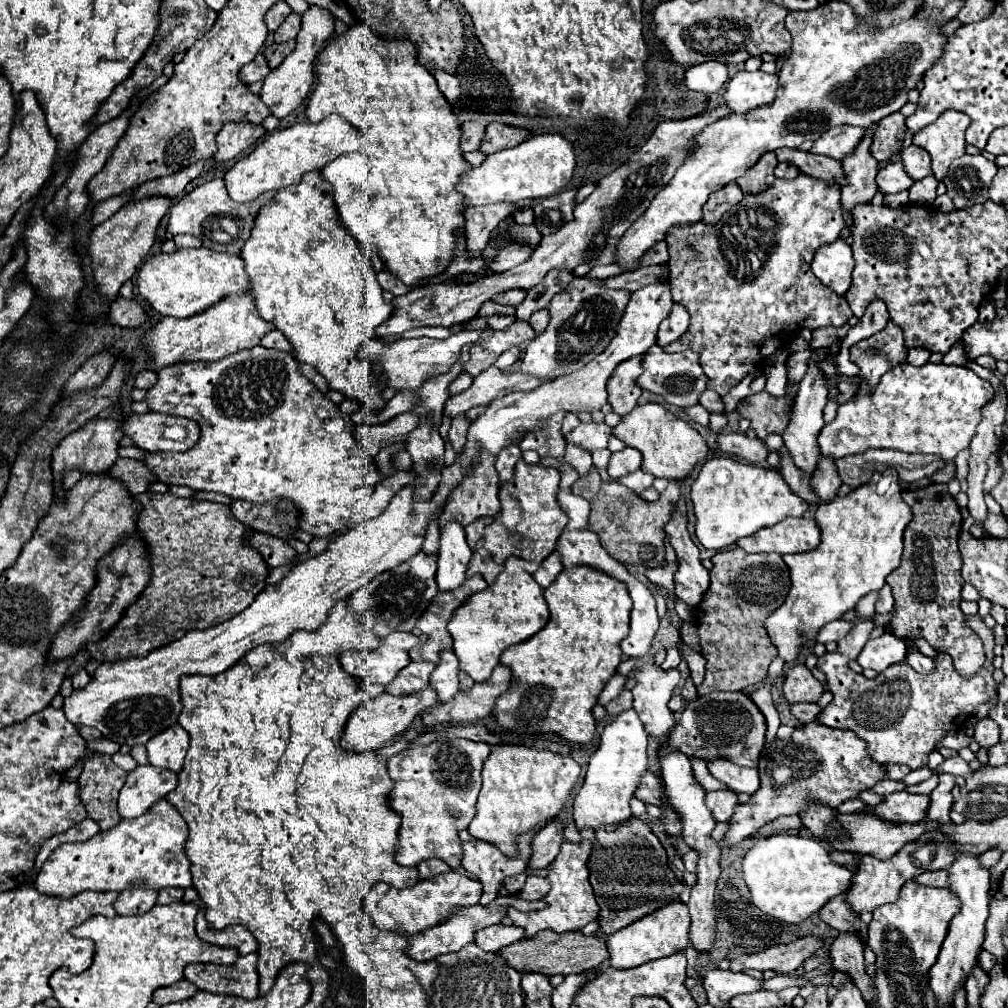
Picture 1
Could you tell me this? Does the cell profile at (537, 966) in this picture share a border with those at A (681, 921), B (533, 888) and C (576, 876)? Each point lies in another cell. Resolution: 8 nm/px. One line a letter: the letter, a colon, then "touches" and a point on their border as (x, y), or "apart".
A: touches (607, 951)
B: apart
C: touches (553, 930)

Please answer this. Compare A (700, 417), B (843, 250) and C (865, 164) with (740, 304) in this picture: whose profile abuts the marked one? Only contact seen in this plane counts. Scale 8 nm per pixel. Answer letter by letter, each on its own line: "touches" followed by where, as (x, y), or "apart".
A: apart
B: touches (816, 275)
C: touches (840, 197)

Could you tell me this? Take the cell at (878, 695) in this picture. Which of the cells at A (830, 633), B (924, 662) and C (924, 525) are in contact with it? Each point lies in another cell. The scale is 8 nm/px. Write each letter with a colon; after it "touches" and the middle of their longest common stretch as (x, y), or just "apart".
A: touches (847, 634)
B: touches (917, 670)
C: touches (951, 658)

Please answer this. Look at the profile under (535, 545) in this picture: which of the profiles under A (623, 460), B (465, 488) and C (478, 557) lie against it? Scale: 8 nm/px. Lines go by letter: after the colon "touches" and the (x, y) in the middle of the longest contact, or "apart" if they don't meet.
A: apart
B: touches (499, 502)
C: touches (489, 551)

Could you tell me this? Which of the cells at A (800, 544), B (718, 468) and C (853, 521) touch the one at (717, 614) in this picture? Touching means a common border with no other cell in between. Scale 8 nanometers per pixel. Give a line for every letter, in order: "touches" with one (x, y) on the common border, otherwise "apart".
A: touches (758, 552)
B: touches (725, 548)
C: touches (778, 607)

